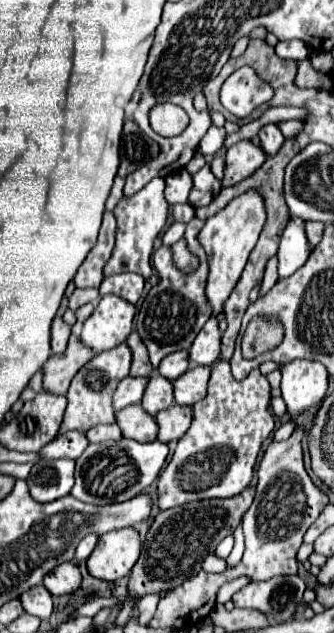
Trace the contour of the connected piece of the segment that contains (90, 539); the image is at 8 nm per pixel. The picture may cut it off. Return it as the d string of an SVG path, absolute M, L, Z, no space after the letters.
M87 535L87 537L79 543L79 547L77 547L77 551L75 551L75 561L87 561L89 555L91 555L91 551L95 549L95 543L97 543L97 535Z

